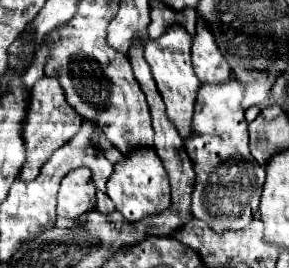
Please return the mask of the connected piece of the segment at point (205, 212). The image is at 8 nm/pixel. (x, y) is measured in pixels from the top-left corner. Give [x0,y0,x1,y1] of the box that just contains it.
[185,77,265,233]

